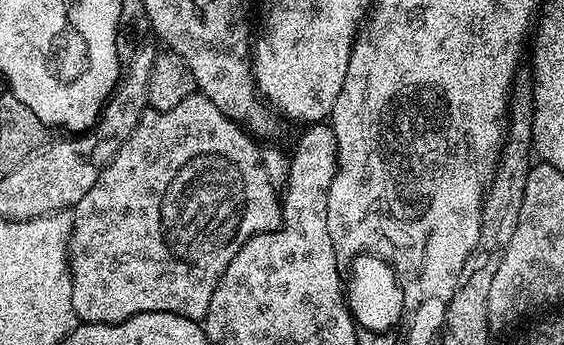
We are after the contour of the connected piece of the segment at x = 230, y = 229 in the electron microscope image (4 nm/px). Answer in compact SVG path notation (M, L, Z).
M199 94L178 102L174 110L145 111L138 126L134 126L134 134L130 134L130 138L120 147L116 157L102 169L98 182L90 186L86 198L74 205L72 236L68 240L68 268L72 272L72 297L77 321L85 324L120 324L147 312L169 312L191 320L203 321L210 306L210 298L216 292L216 286L224 275L226 266L230 266L234 254L242 250L242 246L251 236L275 232L282 223L282 204L278 199L278 190L266 174L260 148L255 142L257 143L241 125L222 114L222 110L218 110L218 106L210 102L210 98Z

